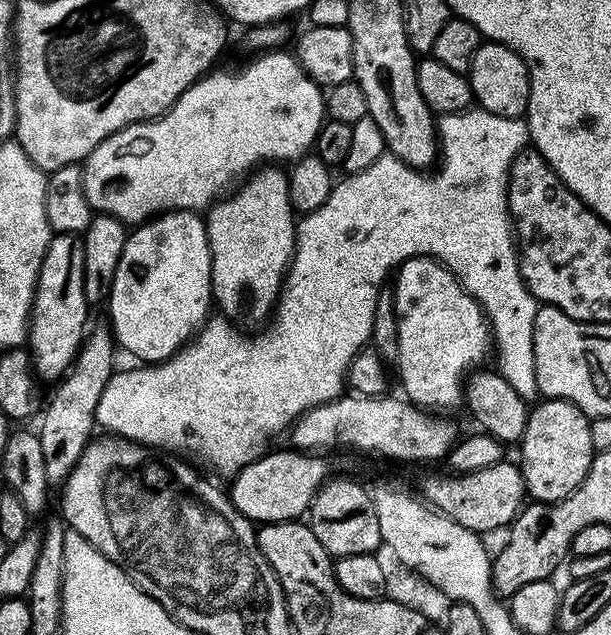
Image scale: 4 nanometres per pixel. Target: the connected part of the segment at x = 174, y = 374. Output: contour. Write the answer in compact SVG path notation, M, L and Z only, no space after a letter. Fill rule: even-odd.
M467 109L465 111L457 112L453 115L444 115L441 116L437 120L436 126L438 128L438 142L440 144L440 162L437 164L436 170L433 173L427 173L425 170L409 167L407 163L404 161L400 161L395 157L395 155L384 153L380 156L380 158L375 161L372 165L368 165L368 169L364 169L363 171L355 171L353 173L347 174L345 177L347 179L338 179L335 182L334 188L330 190L330 196L328 197L328 201L324 201L324 205L320 205L320 209L316 209L315 211L305 212L297 220L296 230L294 233L294 255L290 258L290 269L286 273L286 282L282 284L281 292L278 296L277 304L272 312L272 318L269 320L267 329L263 335L254 335L249 339L246 334L243 333L235 324L231 323L229 319L225 317L217 317L218 319L214 319L215 317L207 318L206 322L202 324L197 335L194 336L193 339L190 340L189 343L186 344L185 347L180 348L174 355L171 355L169 359L164 359L160 363L156 363L153 365L134 365L138 367L134 367L131 371L126 371L123 373L115 373L110 380L108 381L108 385L104 389L104 393L102 394L102 406L100 408L100 423L107 427L107 432L113 433L115 436L129 439L135 443L141 443L143 445L151 445L157 447L156 445L162 445L164 447L172 447L178 451L191 451L194 455L199 455L200 458L203 459L204 462L207 463L210 467L215 467L216 470L219 471L222 475L227 475L227 477L233 477L238 474L238 471L241 470L242 467L247 467L252 460L254 460L257 456L263 454L266 442L269 441L273 435L278 435L285 432L287 429L293 427L294 423L297 422L299 418L307 411L312 410L314 407L320 406L322 403L332 402L334 399L337 399L339 396L343 394L344 388L347 386L346 381L346 370L350 368L350 362L354 360L356 357L356 353L361 351L363 347L367 346L371 342L371 306L377 299L377 293L384 284L387 282L386 274L393 272L395 268L401 265L405 259L412 259L415 257L430 257L430 256L438 256L443 257L442 255L446 255L446 259L444 258L444 265L448 268L449 271L454 274L455 279L458 280L459 283L462 284L462 288L467 291L477 301L480 306L482 306L482 314L486 316L489 324L490 330L492 332L492 343L496 348L496 355L498 351L498 364L496 364L496 370L499 375L505 377L508 381L508 385L512 385L512 389L516 389L516 393L520 395L522 399L527 401L533 400L533 395L537 396L539 394L538 382L536 381L536 365L534 364L534 322L536 321L536 313L539 309L539 302L535 299L534 295L531 291L526 287L525 281L522 279L522 274L520 273L520 269L518 268L518 253L516 250L516 236L514 234L514 228L512 226L512 220L510 218L510 210L508 209L508 205L506 204L506 186L508 185L508 177L510 176L510 162L517 157L519 153L524 150L528 143L528 128L523 122L522 119L509 119L508 117L496 117L492 113L488 113L487 111L483 111L481 109Z

